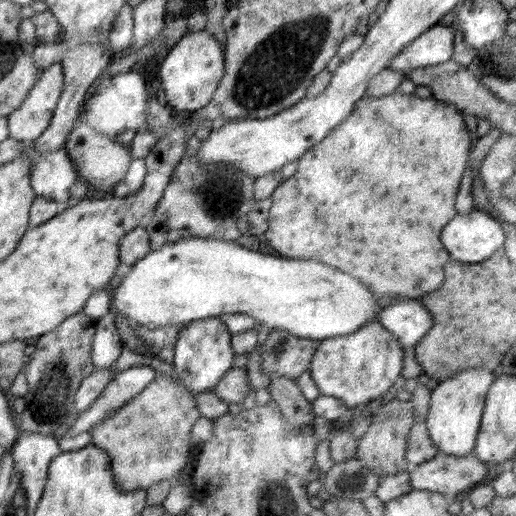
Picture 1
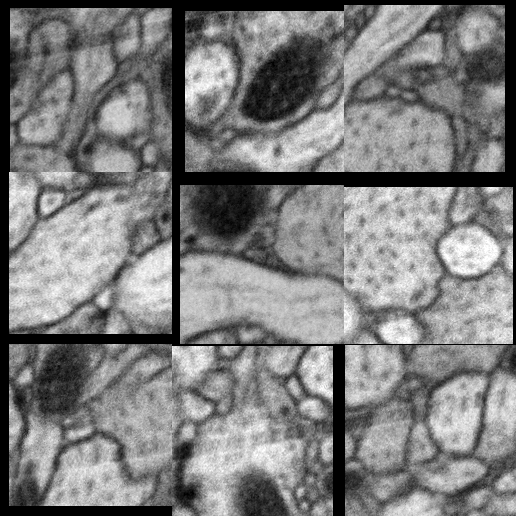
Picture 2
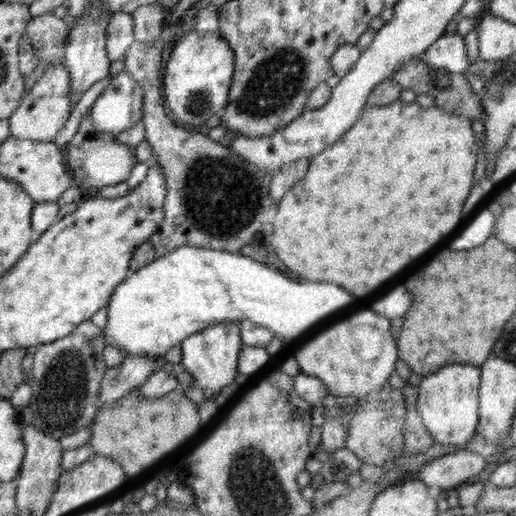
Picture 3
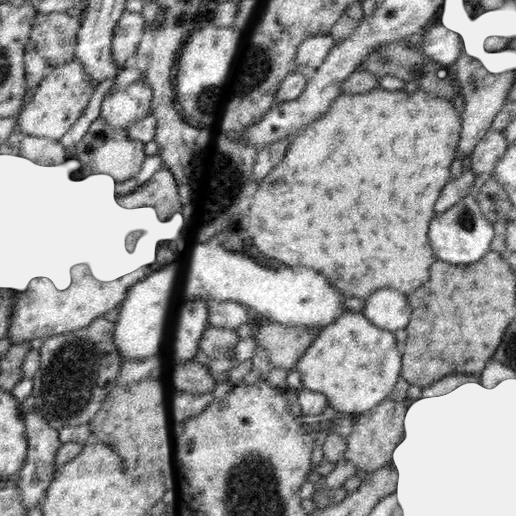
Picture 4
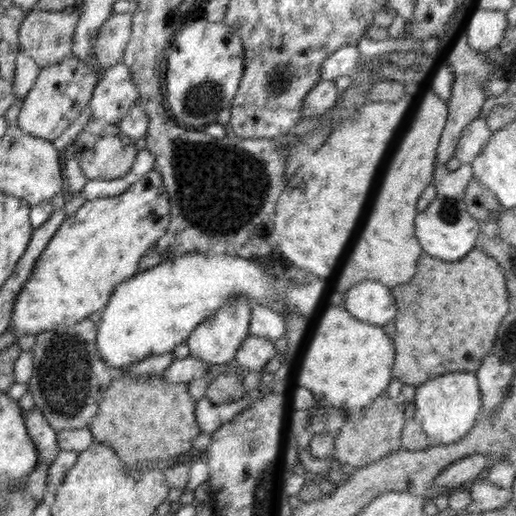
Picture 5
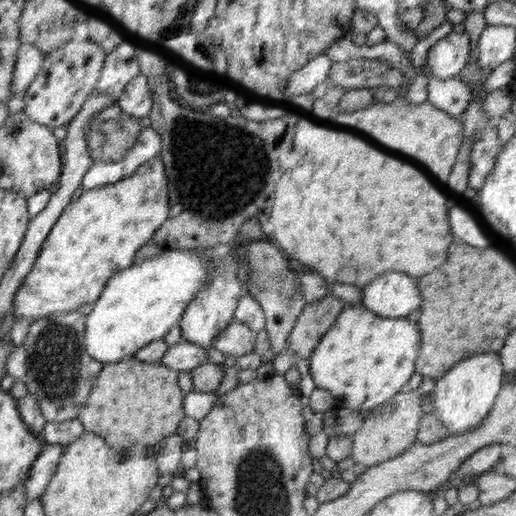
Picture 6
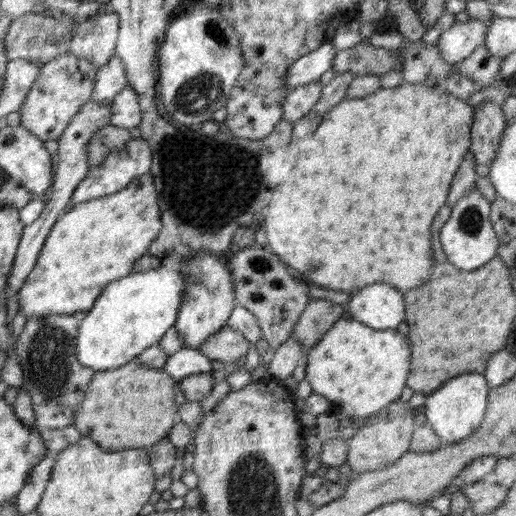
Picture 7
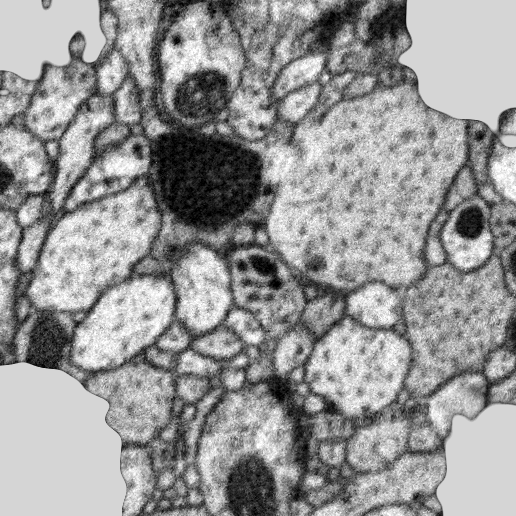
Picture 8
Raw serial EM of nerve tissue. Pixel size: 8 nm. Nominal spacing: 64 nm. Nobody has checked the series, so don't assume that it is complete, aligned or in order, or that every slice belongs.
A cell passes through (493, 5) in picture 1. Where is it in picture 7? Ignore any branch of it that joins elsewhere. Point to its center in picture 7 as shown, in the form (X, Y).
(505, 36)

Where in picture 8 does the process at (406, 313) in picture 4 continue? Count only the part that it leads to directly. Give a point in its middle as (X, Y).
(375, 305)

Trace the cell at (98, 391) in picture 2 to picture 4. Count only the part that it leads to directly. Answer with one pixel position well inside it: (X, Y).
(132, 372)

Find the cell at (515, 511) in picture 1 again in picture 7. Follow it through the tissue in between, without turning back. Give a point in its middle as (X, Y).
(484, 498)

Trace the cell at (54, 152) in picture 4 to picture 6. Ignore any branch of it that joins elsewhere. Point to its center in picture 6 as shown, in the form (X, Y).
(23, 155)

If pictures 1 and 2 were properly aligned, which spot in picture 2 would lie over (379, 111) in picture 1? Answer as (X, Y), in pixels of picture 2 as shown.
(368, 115)

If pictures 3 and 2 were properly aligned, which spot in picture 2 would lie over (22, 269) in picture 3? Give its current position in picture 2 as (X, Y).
(26, 254)

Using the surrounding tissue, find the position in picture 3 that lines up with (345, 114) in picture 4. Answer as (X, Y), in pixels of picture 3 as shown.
(366, 126)

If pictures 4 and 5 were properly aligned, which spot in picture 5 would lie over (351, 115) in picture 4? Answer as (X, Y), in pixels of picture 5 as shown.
(384, 124)

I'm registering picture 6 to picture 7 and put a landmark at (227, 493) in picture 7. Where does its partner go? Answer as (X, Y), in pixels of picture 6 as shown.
(231, 487)

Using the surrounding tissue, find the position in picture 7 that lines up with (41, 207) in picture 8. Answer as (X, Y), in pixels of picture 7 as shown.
(41, 207)

